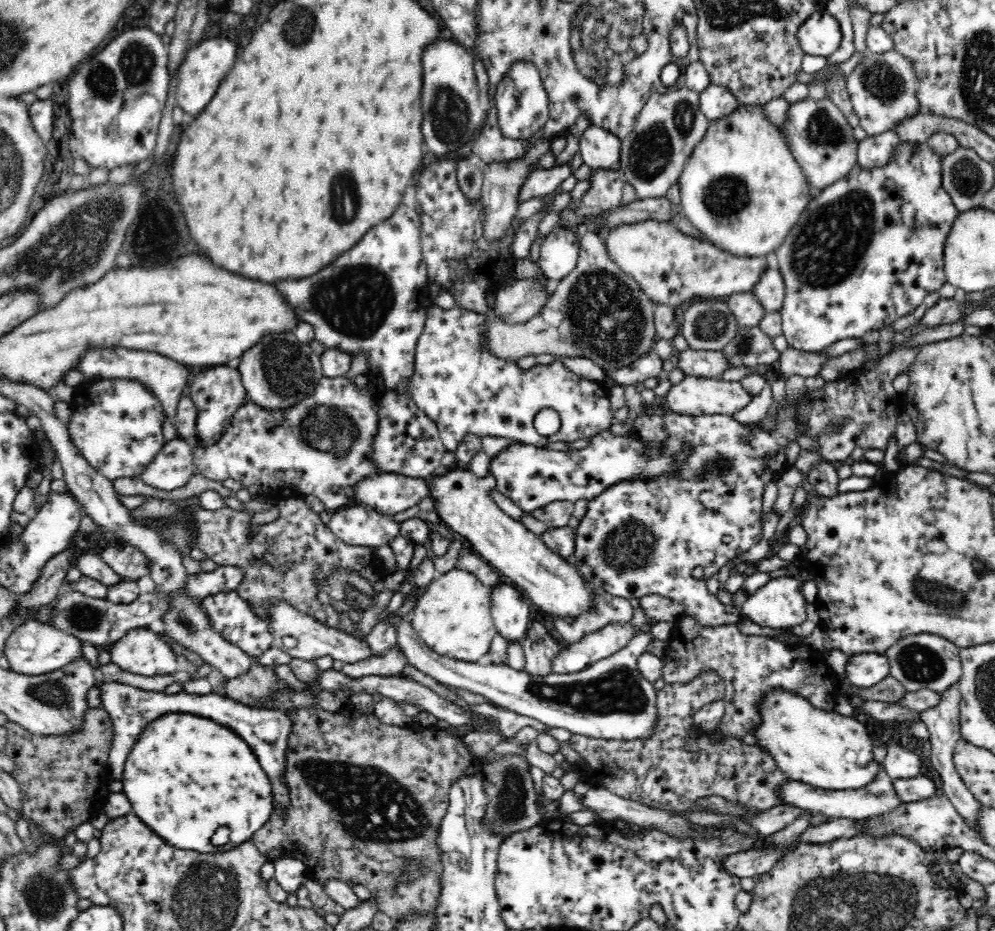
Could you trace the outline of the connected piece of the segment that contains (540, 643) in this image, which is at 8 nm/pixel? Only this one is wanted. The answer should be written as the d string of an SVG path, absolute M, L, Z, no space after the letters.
M538 620L531 621L520 643L525 655L525 672L533 676L548 676L552 658L563 649L544 621Z

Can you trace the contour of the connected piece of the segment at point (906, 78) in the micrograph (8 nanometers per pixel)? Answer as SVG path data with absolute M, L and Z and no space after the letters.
M893 51L882 54L866 52L850 76L846 78L846 89L851 98L854 113L860 120L859 128L862 128L866 137L890 131L917 112L928 113L921 110L915 97L918 79L912 71L910 61L902 59L902 56Z

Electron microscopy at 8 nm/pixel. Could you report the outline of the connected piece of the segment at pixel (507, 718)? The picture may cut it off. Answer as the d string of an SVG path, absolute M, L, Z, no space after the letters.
M484 702L479 705L471 705L470 710L474 714L479 714L485 718L492 717L499 722L499 726L507 738L515 736L515 734L525 726L531 726L539 731L546 730L550 728L542 722L538 722L535 718L530 718L530 716L522 716L522 714L516 714L516 712L504 709L503 707L498 707L492 705L490 702Z

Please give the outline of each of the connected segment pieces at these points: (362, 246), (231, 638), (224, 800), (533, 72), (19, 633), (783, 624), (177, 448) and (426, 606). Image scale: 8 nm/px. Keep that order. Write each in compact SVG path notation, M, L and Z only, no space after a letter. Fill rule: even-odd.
M400 203L390 218L373 226L358 244L340 254L330 266L302 277L302 280L278 284L280 292L296 306L303 322L314 328L315 340L325 345L326 349L337 348L352 356L361 352L366 365L364 374L375 381L380 379L386 389L393 391L400 390L400 386L414 374L416 346L426 327L427 311L432 306L421 236L419 212Z
M222 590L222 592L210 594L207 598L198 601L198 605L206 618L209 618L212 632L219 634L226 642L241 648L250 659L258 659L263 652L274 646L274 637L268 622L254 613L254 610L235 590Z
M167 712L146 725L142 734L136 738L134 744L129 748L121 774L121 783L123 784L121 792L126 795L126 798L132 805L131 812L148 826L150 830L153 830L160 836L160 838L163 838L168 844L178 847L179 849L195 850L205 853L230 850L235 846L241 845L242 842L250 841L254 832L260 829L261 826L265 824L266 820L268 820L268 817L274 812L274 795L269 776L260 766L251 747L231 728L216 724L209 718L202 718L201 716L190 713ZM218 828L228 828L228 830L230 830L228 841L225 844L214 845L212 843L212 836L216 834Z
M520 60L510 66L504 78L498 82L495 95L496 116L502 134L508 138L524 140L536 134L548 121L549 101L539 69L528 60Z
M30 619L10 633L4 645L4 658L8 661L9 671L12 673L26 676L48 674L78 658L84 658L80 642L82 640L74 638L72 634L66 634L40 620Z
M803 577L772 578L767 584L758 588L749 598L740 604L738 609L742 619L754 621L756 624L771 629L791 628L802 624L808 618L810 600L804 597Z
M175 437L158 452L156 458L139 474L142 482L154 490L170 492L188 484L196 471L192 462L191 442Z
M454 568L437 575L420 596L410 623L420 640L440 655L464 662L476 662L489 648L497 633L491 617L492 590L468 570Z

